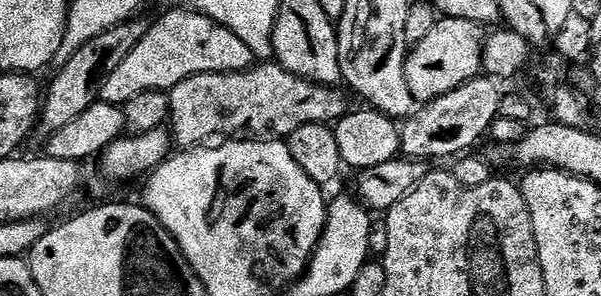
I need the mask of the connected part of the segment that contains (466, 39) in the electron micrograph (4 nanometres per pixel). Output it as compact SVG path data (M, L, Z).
M441 17L423 40L418 40L408 51L404 62L406 84L412 98L425 104L435 98L446 96L456 86L466 84L482 70L482 48L486 37L485 27L470 20L454 20Z

